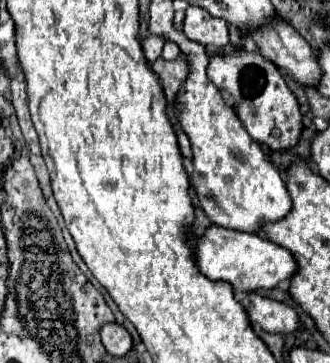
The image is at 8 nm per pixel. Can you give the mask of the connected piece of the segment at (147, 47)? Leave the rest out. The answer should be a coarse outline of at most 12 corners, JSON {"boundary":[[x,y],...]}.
{"boundary":[[162,37],[141,40],[145,57],[154,62],[162,52]]}

